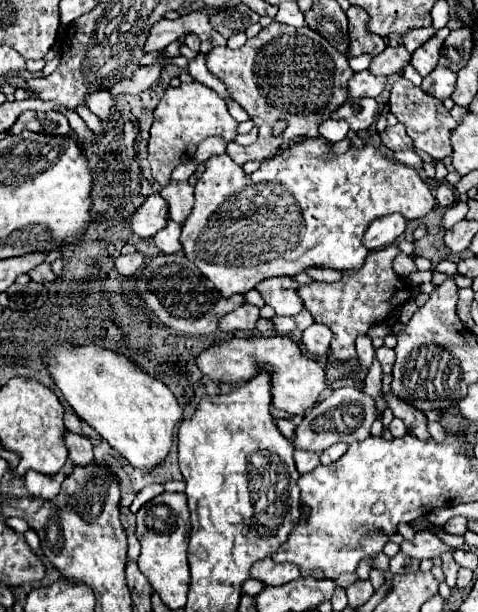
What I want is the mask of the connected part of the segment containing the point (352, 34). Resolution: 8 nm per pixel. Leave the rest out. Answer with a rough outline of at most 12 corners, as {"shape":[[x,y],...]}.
{"shape":[[349,20],[347,58],[385,50],[385,40]]}

